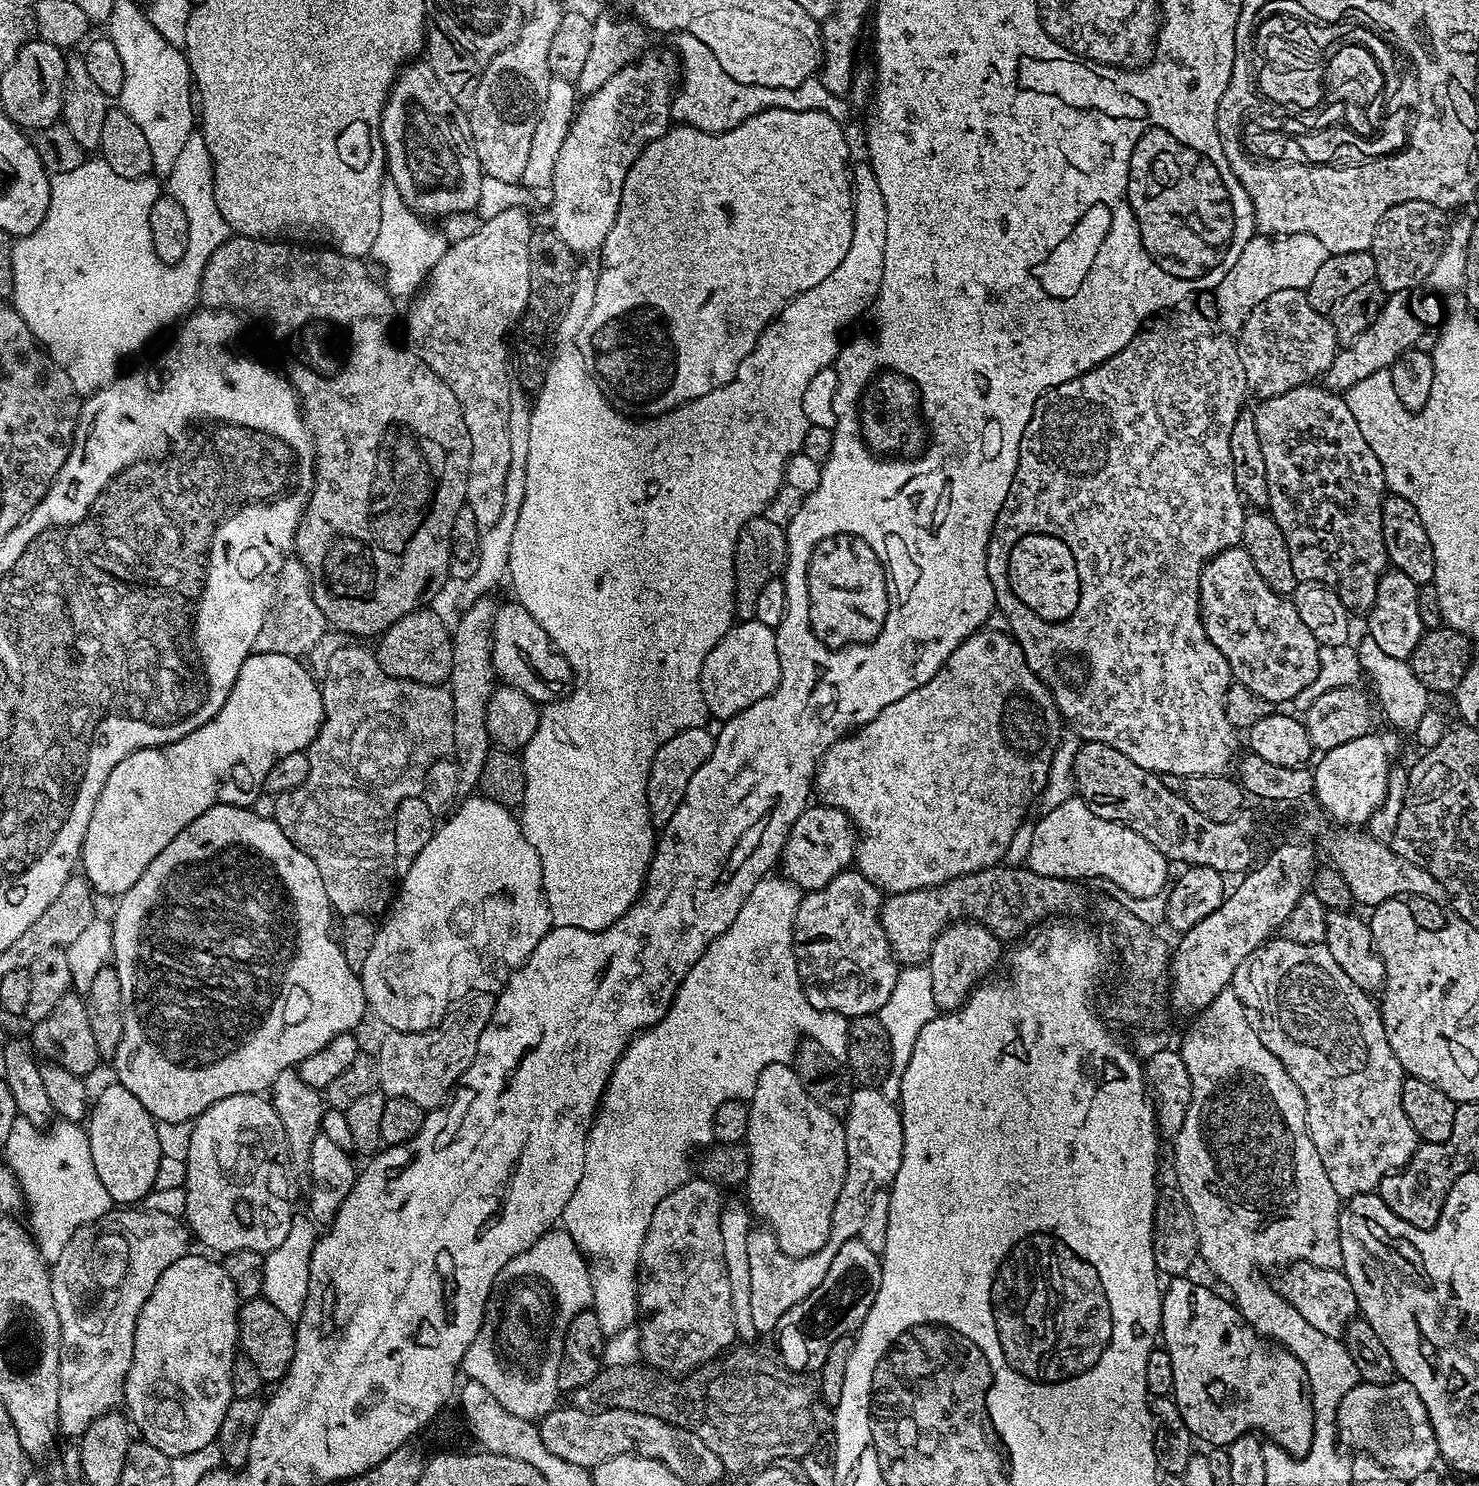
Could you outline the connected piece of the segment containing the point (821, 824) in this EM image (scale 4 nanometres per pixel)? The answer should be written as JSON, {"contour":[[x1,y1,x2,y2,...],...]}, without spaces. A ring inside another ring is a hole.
{"contour":[[817,803,804,809,794,822,790,834,786,838,784,848,780,851,779,867,790,882,794,882,805,893,816,892,826,886,838,873,845,871,856,858,856,827,846,813,837,808,827,808,825,804]]}

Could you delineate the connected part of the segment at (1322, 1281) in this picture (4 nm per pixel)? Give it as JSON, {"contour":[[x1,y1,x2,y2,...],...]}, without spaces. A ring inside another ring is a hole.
{"contour":[[1305,1260,1295,1261,1283,1269,1278,1283,1280,1295,1286,1297,1290,1306,1314,1326,1314,1330,1322,1330,1322,1334,1343,1337,1344,1327,1358,1316,1354,1289,1350,1286,1350,1278,1341,1269,1314,1266]]}

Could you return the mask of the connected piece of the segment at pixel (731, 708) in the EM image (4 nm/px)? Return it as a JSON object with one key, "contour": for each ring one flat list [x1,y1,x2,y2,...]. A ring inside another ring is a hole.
{"contour":[[756,619,739,621,719,640,719,644,710,650,702,666,700,685,702,686,703,701,706,702,709,715,718,718,717,721,724,721,736,716,754,702,761,701,777,688,780,681,781,666,778,662,777,640,775,629,763,626]]}

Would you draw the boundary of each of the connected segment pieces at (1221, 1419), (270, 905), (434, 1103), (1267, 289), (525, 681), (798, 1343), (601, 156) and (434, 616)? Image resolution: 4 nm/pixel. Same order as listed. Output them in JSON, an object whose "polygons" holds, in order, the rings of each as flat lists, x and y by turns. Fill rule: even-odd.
{"polygons":[[[1180,1275,1167,1281,1169,1284,1166,1284,1162,1292,1162,1318,1160,1319,1162,1347,1169,1352,1170,1364,1173,1366,1172,1392,1178,1410,1182,1414,1182,1422,1186,1422,1186,1426,1192,1431,1192,1435,1197,1441,1205,1440,1205,1445,1208,1446,1227,1446,1238,1438,1259,1433,1261,1437,1267,1438,1271,1443,1286,1449,1288,1455,1297,1458,1303,1456,1310,1443,1310,1396,1306,1391,1308,1375,1304,1373,1302,1362,1298,1362,1296,1355,1289,1352,1288,1349,1281,1348,1279,1344,1257,1336,1255,1330,1242,1318,1242,1314,1231,1299,1225,1298,1223,1295,1220,1297,1218,1293,1211,1292,1206,1285,1188,1279,1187,1275]],[[216,804,210,810,206,810,206,814,194,818,194,822,190,822,190,826,186,826,186,830,182,830,182,834,178,834,178,838,174,838,174,842,170,842,170,846,166,846,166,850,162,850,162,854,158,854,158,858,154,858,154,862,150,862,150,866,146,866,146,870,142,870,142,878,138,878,138,882,134,882,134,886,130,886,130,890,126,890,115,905,116,916,112,920,112,960,114,965,116,964,116,984,120,987,118,999,124,1004,122,1038,118,1042,114,1055,114,1062,116,1062,115,1079,126,1090,130,1090,131,1094,138,1098,138,1101,142,1102,142,1105,157,1122,165,1120,168,1124,186,1123,185,1125,187,1125,189,1122,194,1121,197,1116,200,1116,208,1107,218,1102,219,1099,229,1098,231,1095,267,1093,271,1089,274,1078,278,1078,278,1074,289,1071,293,1066,299,1066,303,1060,310,1058,310,1054,314,1054,314,1050,322,1050,322,1046,326,1046,326,1042,330,1042,336,1036,356,1030,356,1027,360,1024,360,1019,364,1016,364,1012,366,1016,364,991,360,985,358,974,322,974,320,896,318,894,314,896,314,888,310,886,310,882,314,882,314,862,309,856,302,854,302,850,298,850,298,846,294,846,294,842,290,842,290,838,286,838,286,834,282,834,282,830,276,825,275,819,271,815,259,816,258,813,252,811,256,810,238,804]],[[480,994,473,995,463,1002,457,1003,445,1016,442,1017,435,1028,425,1032,394,1032,385,1031,384,1041,378,1051,378,1071,381,1074,379,1091,389,1098,400,1102,417,1104,427,1110,439,1108,449,1099,450,1093,460,1082,460,1076,470,1066,476,1053,478,1038,482,1038,482,1030,492,1017,493,1005,484,1004,485,997]],[[1305,232,1289,236,1253,235,1252,240,1246,242,1246,250,1238,254,1238,262,1230,266,1226,278,1222,278,1214,290,1216,312,1224,329,1233,334,1239,332,1250,310,1254,310,1262,298,1270,298,1270,294,1275,294,1277,290,1308,289,1310,282,1314,282,1314,274,1318,274,1328,256,1326,246]],[[501,603,497,607,492,623,492,665,503,683,514,686,514,690,522,690,522,694,541,706,565,700,572,692,574,681,570,662,566,662,562,653,553,646,546,630,534,622,530,610,518,603]],[[864,1238,842,1242,838,1254,834,1254,834,1262,830,1262,830,1270,826,1270,826,1278,822,1278,822,1286,798,1302,798,1306,790,1306,776,1327,774,1339,785,1366,792,1372,819,1373,826,1354,830,1354,830,1346,838,1338,860,1331,870,1306,874,1306,881,1282,882,1266,877,1249,875,1252]],[[645,54,636,61,635,64,627,64,622,70,618,70,616,74,610,78,606,78,606,82,602,86,598,86,598,90,594,90,583,99,582,105,575,111,572,123,568,126,568,133,562,142,562,151,558,153,558,162,554,162,554,174,550,185,550,193,552,192,552,228,556,231,555,239,565,244,567,251,572,254,576,252,592,252,599,253,606,242,606,234,610,234,610,226,614,226,614,218,618,218,618,210,622,202,622,186,626,182,626,174,630,174,630,166,634,166,634,162,638,158,638,154,642,154,642,150,650,143,658,138,662,138,662,134,666,134,672,119,672,97,674,95,674,84,672,88,672,75,678,72,678,60,675,55,668,56,665,60,659,60,656,56]],[[431,607,417,608,415,612,406,614,381,632,378,637,380,645,374,648,376,660,394,678,402,678,410,682,443,685,451,681,454,666,454,650,452,649,452,632,444,625,444,620]]]}

